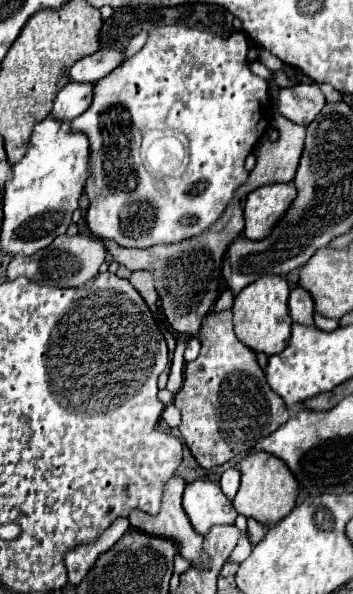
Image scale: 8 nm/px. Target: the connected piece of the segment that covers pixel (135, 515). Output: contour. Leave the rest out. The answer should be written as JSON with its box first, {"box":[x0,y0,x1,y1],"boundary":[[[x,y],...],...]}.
{"box":[129,476,209,570],"boundary":[[[173,476],[165,488],[163,488],[163,500],[161,500],[161,510],[157,516],[149,516],[149,514],[143,514],[139,512],[137,508],[133,512],[129,512],[129,522],[133,528],[141,530],[141,532],[147,532],[147,534],[155,534],[159,538],[167,538],[167,540],[175,540],[177,546],[179,546],[179,554],[195,568],[199,570],[205,570],[209,568],[209,560],[201,560],[201,554],[203,554],[203,536],[197,534],[181,506],[181,498],[183,498],[183,490],[185,490],[185,480],[181,476]]]}

